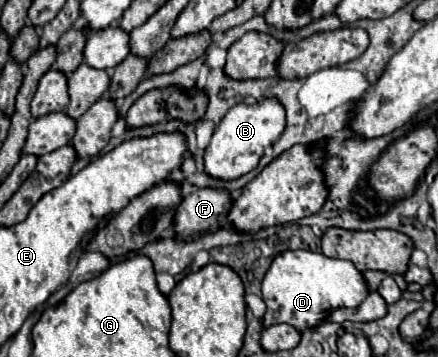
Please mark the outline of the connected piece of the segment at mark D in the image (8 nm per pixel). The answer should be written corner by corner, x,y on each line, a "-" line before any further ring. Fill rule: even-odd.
298,249
284,251
274,257
270,269
264,275
261,292
268,307
262,319
264,329
276,323
288,323
298,331
306,331
324,323
332,309
358,307
368,297
368,285
352,261
332,259
322,253

